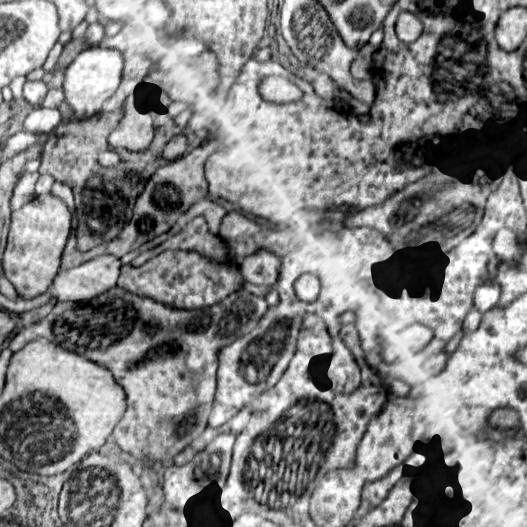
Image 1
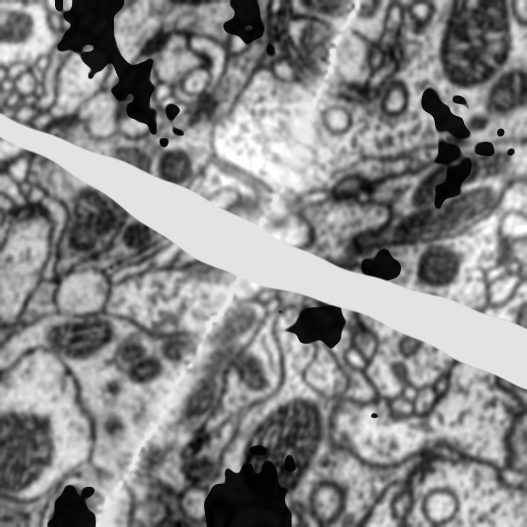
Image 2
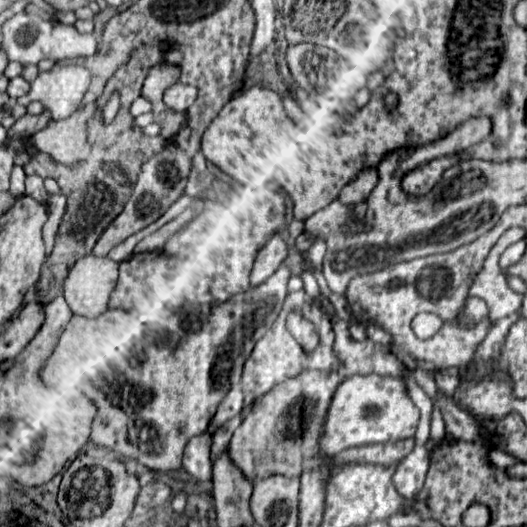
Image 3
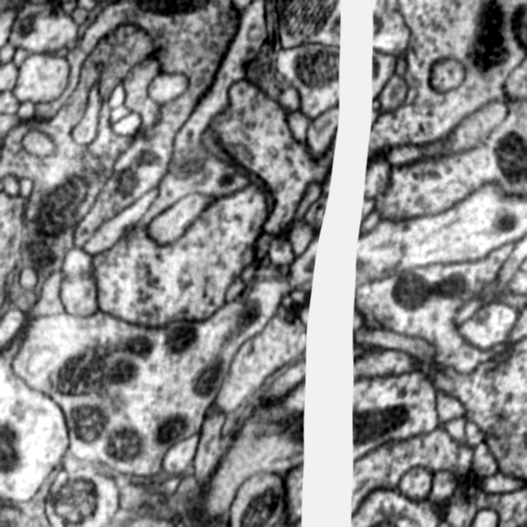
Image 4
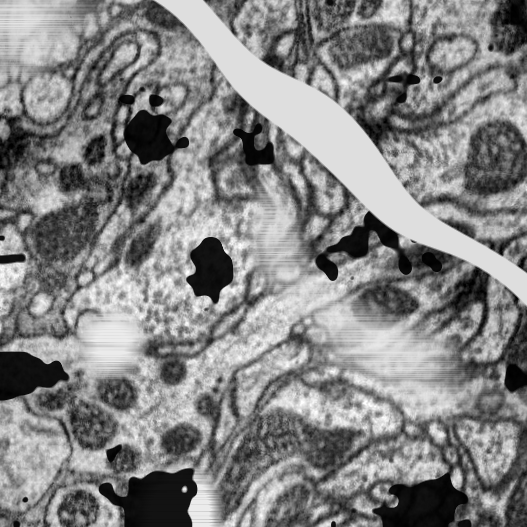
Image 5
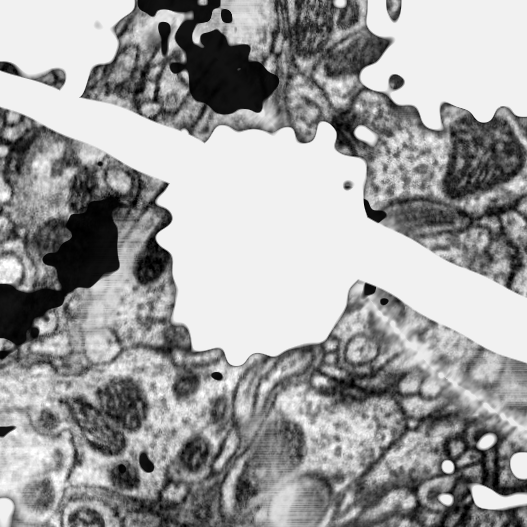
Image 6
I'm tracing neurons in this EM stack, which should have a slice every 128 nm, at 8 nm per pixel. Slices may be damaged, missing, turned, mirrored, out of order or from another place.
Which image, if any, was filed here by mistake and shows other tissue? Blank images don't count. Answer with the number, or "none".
none

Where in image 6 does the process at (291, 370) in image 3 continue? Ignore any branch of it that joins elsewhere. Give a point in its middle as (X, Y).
(296, 362)

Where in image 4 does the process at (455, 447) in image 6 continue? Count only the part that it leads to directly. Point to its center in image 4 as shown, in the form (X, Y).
(448, 409)

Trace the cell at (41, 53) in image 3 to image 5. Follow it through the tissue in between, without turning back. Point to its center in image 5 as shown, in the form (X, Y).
(50, 47)

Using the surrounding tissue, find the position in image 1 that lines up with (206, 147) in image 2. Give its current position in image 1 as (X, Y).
(205, 168)

